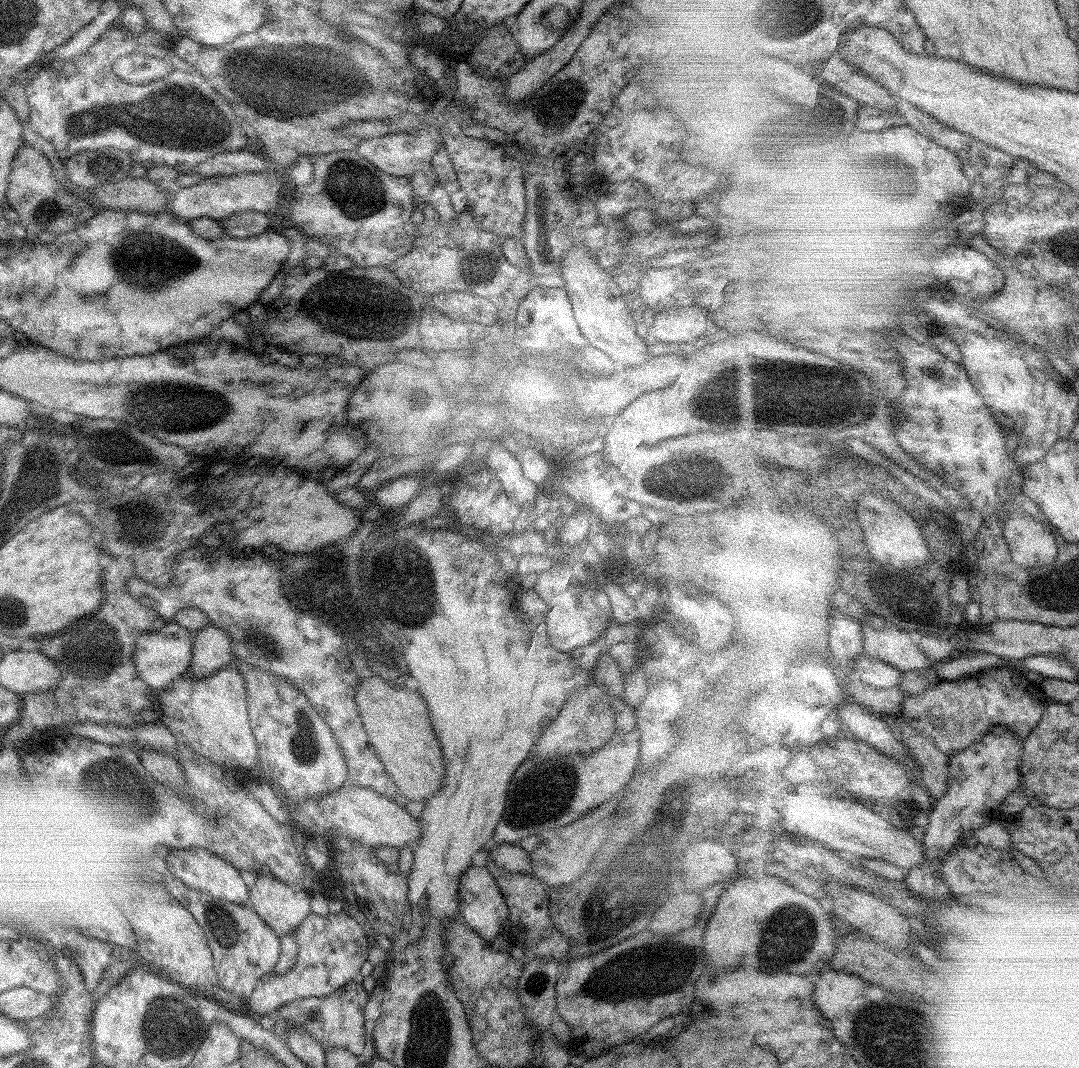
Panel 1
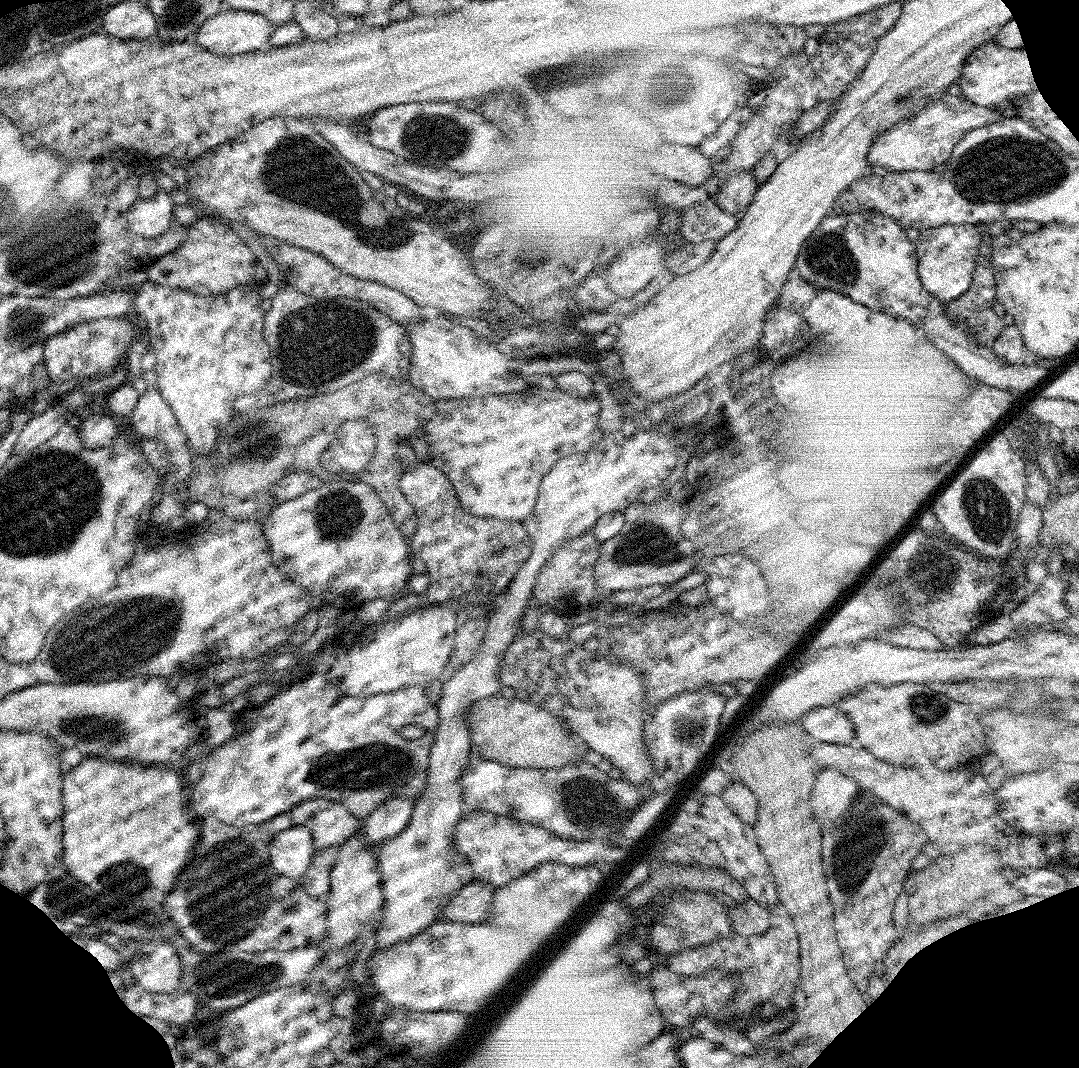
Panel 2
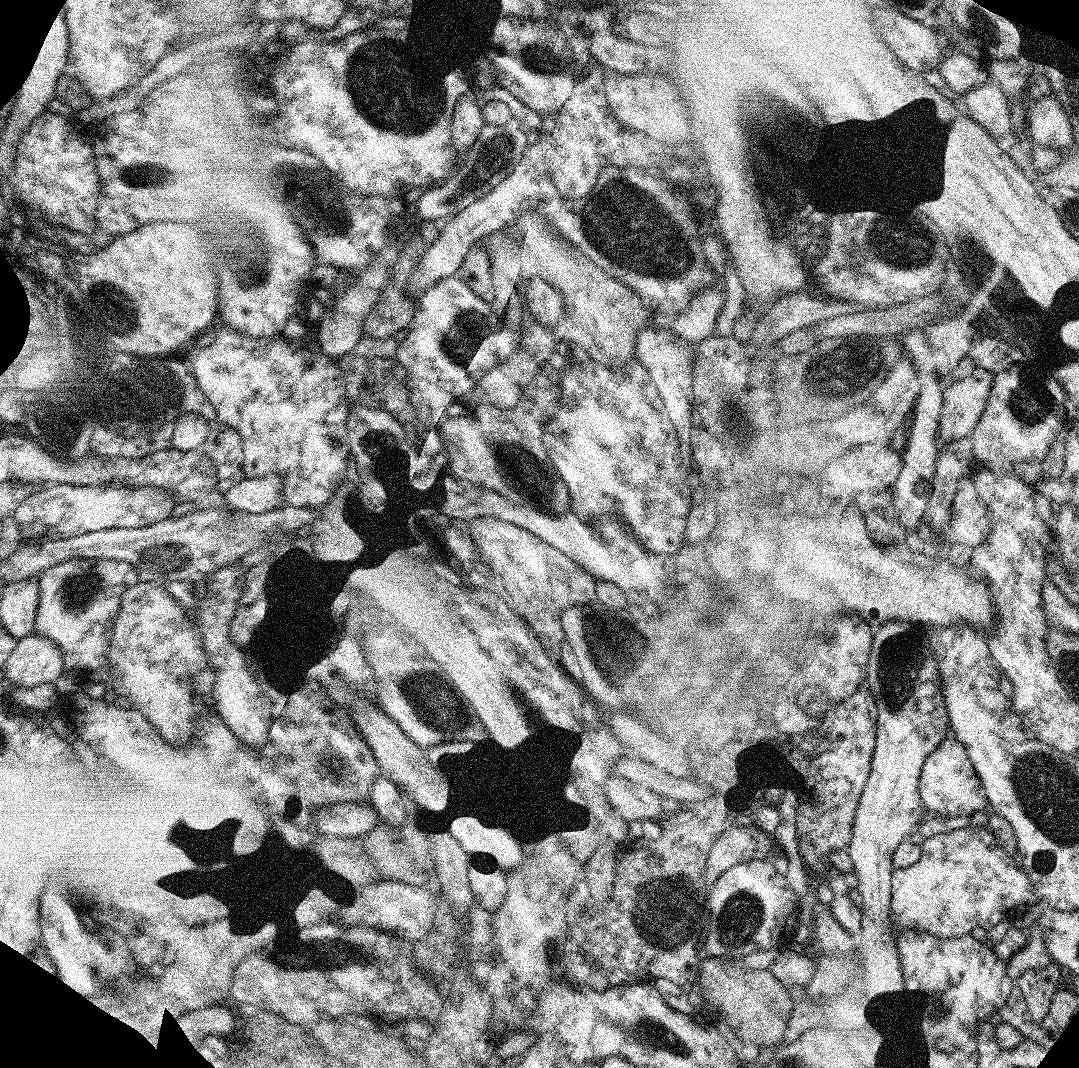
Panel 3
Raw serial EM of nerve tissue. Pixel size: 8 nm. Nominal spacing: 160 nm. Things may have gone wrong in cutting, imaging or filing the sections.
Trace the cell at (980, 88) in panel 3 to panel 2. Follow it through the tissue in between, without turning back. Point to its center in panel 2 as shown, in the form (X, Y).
(370, 0)

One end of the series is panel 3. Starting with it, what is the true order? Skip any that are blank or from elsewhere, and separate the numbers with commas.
3, 2, 1

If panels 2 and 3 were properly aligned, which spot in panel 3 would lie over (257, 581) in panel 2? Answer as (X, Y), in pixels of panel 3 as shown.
(402, 296)

